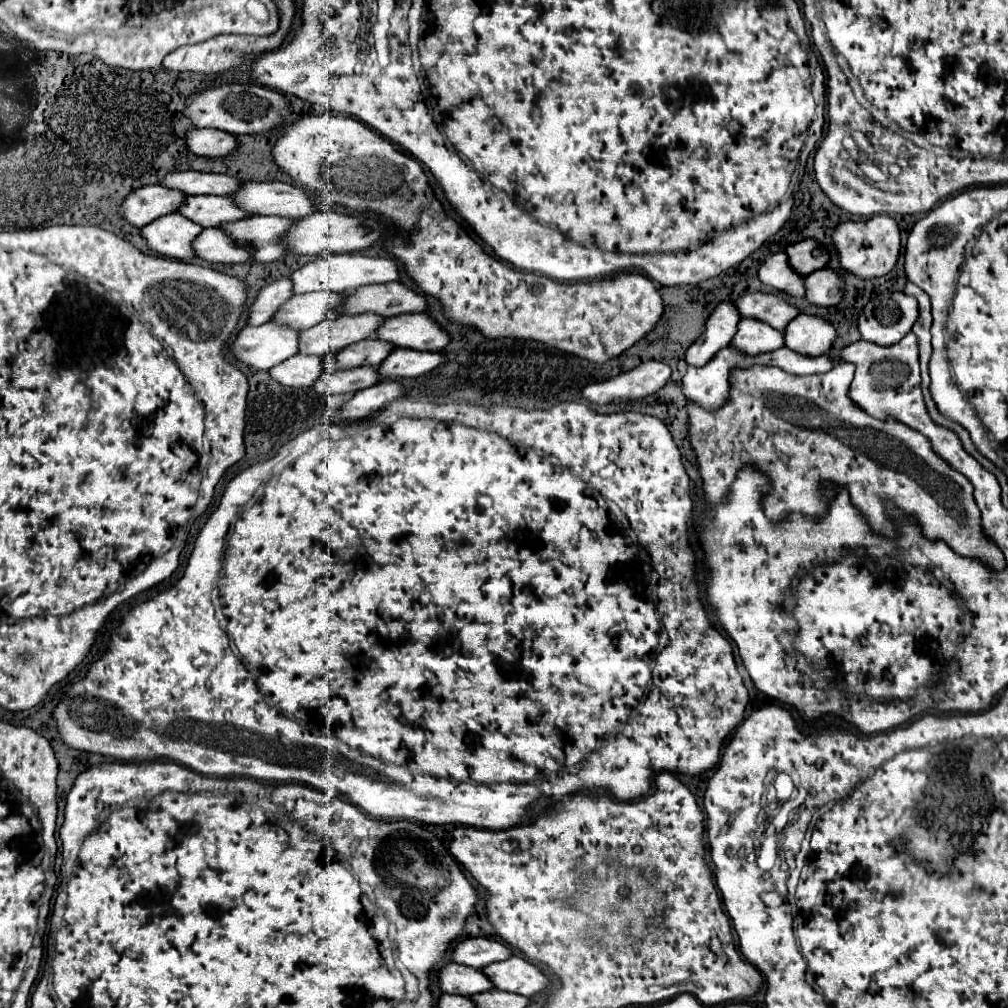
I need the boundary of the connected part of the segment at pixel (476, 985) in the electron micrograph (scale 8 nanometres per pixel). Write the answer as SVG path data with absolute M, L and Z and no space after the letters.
M447 963L439 973L439 989L441 993L453 993L453 995L475 995L479 991L489 991L493 985L491 981L479 971L457 963Z

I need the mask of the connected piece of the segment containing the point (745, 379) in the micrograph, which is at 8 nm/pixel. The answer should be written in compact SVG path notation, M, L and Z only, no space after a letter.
M839 363L839 365L835 365L831 371L827 371L827 373L823 373L823 375L795 377L795 375L787 375L785 371L781 371L781 369L777 369L777 367L759 367L759 365L757 365L757 367L745 369L745 371L733 371L733 375L731 375L731 395L729 395L729 401L727 401L721 409L717 409L717 411L705 411L705 409L701 409L701 407L695 405L695 403L687 403L691 445L693 445L695 453L697 453L699 473L701 473L701 477L703 477L703 487L705 487L705 497L707 497L707 501L709 501L709 503L721 503L721 501L723 501L723 495L727 495L727 489L729 489L729 485L733 483L737 471L739 471L743 465L753 465L753 467L757 467L759 471L765 471L767 477L771 477L771 481L773 481L773 491L771 491L771 493L767 495L767 499L765 499L765 505L767 505L765 511L767 511L769 519L775 519L775 521L777 521L783 513L789 513L789 511L801 511L801 513L807 513L807 515L821 515L821 513L825 511L825 505L827 505L827 501L829 501L831 495L827 495L827 491L819 491L819 489L821 489L819 485L821 485L821 481L833 481L833 483L837 483L837 485L847 485L847 487L849 487L851 501L861 509L863 515L867 515L867 519L871 521L871 525L873 525L879 533L887 531L889 537L895 537L895 535L897 535L897 531L893 529L893 525L885 519L885 515L883 515L883 505L881 505L885 499L891 499L897 507L901 507L905 513L913 515L913 517L919 521L919 525L921 525L925 537L929 537L929 539L943 539L943 541L949 543L951 549L955 549L957 553L967 555L967 557L981 557L981 559L983 559L985 563L989 563L993 569L1003 567L1003 555L1001 555L1001 551L999 551L999 549L995 547L995 543L991 543L991 541L983 535L983 531L981 531L981 523L979 523L981 517L979 517L979 509L977 509L975 499L973 499L973 487L971 487L969 479L967 479L965 475L957 473L955 469L951 469L941 457L937 457L937 455L933 453L933 449L931 449L931 443L927 443L927 439L925 439L923 435L919 435L919 431L913 431L913 429L905 427L905 425L899 423L899 421L893 421L893 419L889 419L889 421L877 421L877 419L873 419L871 415L865 415L865 413L849 399L849 385L851 385L851 381L853 381L853 371L855 371L855 367L853 367L851 363Z

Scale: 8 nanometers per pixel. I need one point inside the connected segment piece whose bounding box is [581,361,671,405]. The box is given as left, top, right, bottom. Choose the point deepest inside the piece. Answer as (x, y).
(646, 379)

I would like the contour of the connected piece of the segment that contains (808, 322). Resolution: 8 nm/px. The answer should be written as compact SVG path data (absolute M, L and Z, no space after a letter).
M797 315L785 327L785 347L807 357L819 357L833 345L835 329L829 321L815 315Z

